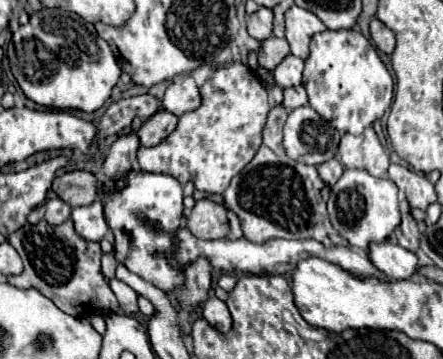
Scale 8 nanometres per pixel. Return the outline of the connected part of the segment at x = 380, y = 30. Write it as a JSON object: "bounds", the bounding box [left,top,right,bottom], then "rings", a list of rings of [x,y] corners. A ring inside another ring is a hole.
{"bounds":[371,19,395,55],"rings":[[[379,19],[371,21],[371,39],[373,39],[373,43],[377,45],[379,51],[383,51],[387,55],[393,53],[393,49],[395,49],[395,35]]]}

